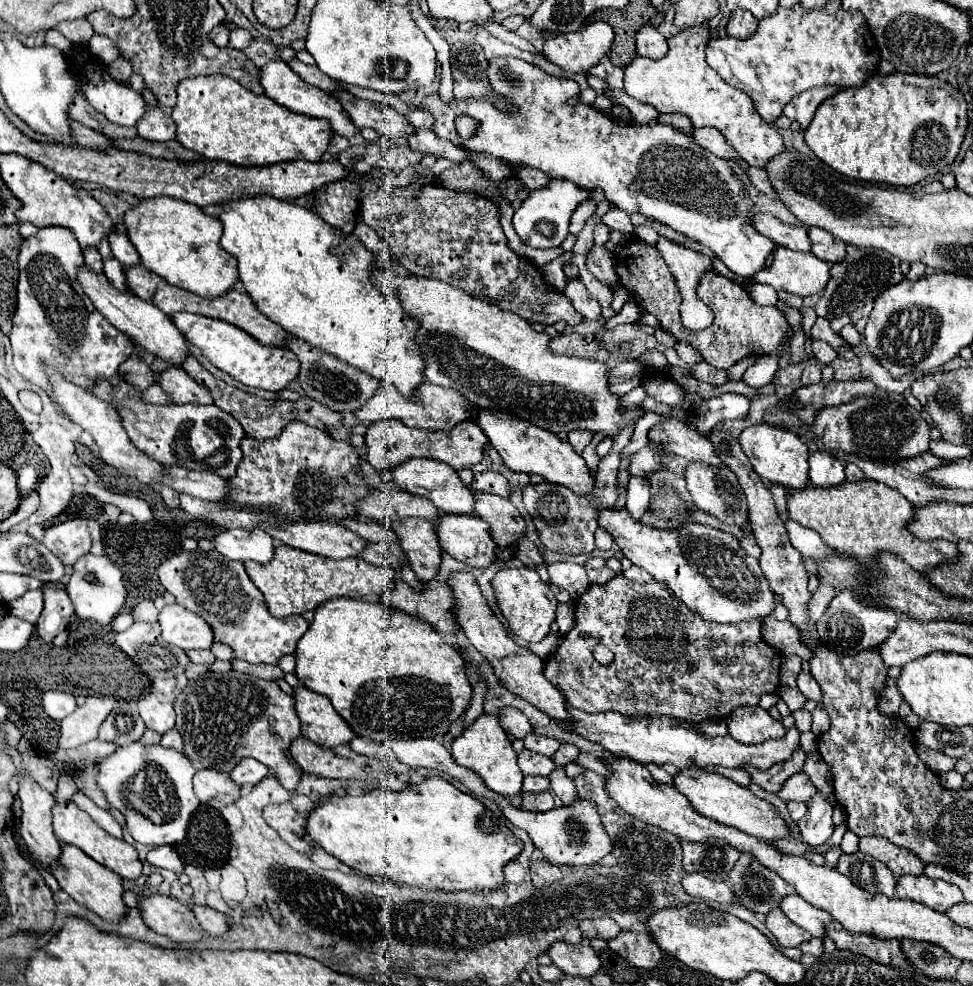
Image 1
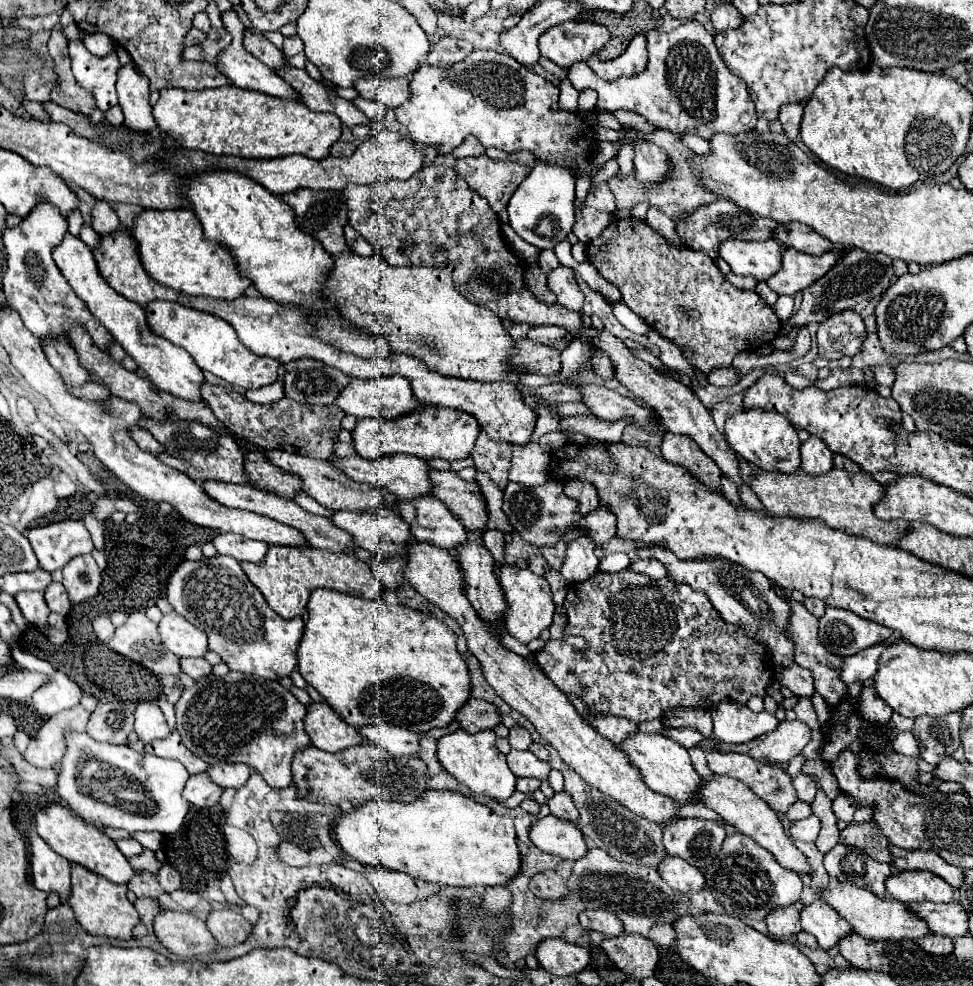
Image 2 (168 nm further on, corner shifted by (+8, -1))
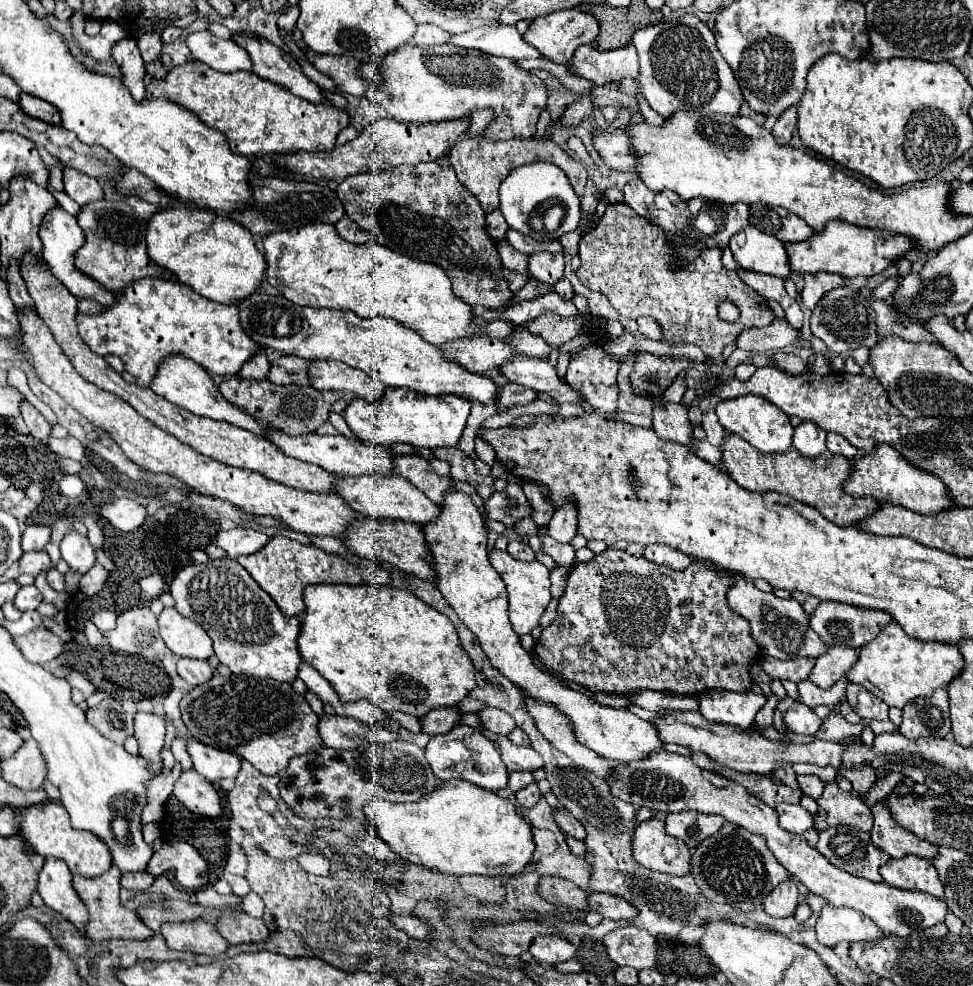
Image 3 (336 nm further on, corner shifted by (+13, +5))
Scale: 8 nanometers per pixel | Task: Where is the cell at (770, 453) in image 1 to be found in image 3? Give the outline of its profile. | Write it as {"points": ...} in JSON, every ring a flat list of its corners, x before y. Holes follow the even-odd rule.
{"points":[[745,394,745,396,737,396,733,400,723,400,715,406,715,412,717,412,721,426,727,432,739,434,743,440,747,440,751,446,755,446,761,452,785,452,793,444,791,442,793,426,789,424,789,416,761,396]]}

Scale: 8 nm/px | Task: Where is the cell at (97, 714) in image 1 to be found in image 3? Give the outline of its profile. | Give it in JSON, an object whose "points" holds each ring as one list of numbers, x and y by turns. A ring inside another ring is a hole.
{"points":[[33,738,25,740,25,744,9,760,1,762,3,780,21,790,41,788,45,774,47,770,43,766,43,756,39,754,39,744]]}

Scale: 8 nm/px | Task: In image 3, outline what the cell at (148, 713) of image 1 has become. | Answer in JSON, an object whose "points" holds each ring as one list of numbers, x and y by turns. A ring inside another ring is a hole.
{"points":[[135,714,135,738,139,742,139,756,151,766,153,774,161,772,161,750,165,744,165,720,157,714]]}

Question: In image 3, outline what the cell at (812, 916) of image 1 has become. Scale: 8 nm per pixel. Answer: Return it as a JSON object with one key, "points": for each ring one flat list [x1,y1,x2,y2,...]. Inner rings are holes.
{"points":[[825,906,817,920,817,938,831,948,839,942,877,942,885,936,887,932,871,918,851,908]]}

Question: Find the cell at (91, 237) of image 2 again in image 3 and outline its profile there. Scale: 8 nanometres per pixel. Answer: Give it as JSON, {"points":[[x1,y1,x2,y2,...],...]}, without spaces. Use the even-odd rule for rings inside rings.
{"points":[[51,184,47,186,47,190,53,194,53,198,55,198,55,200,57,200,57,202,59,202,59,204,69,212,69,214,73,214,73,216,75,216,75,214,79,212,79,204,77,204,77,202,73,202,67,194,63,194,61,190,55,190]]}

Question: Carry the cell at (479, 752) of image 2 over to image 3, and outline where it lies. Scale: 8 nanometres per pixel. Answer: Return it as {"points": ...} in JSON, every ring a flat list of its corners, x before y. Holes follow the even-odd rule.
{"points":[[459,724,445,734,433,736,429,740,427,748,425,748,425,758,427,758,433,774,441,780,461,778,461,780,467,780,471,784,477,784,479,788,491,790,491,792,497,792,497,790,505,788,507,780,509,780,507,768,501,762,501,756,495,750,493,742,487,740,479,730,475,730,471,726,461,726]]}

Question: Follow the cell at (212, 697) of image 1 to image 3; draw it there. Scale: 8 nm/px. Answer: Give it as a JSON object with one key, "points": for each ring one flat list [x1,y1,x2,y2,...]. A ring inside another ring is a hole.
{"points":[[215,674,211,682,207,682,207,686,197,686,193,688,193,692,189,692,183,698,181,714,193,738,201,738,201,742,207,742,209,746,219,746,221,750,233,752,249,760,263,774,279,774,287,768,287,760,291,760,293,756,309,754,325,746,317,730,317,722,319,722,317,714,309,708,305,696,297,694,291,688,291,684,285,684,285,682,251,678,251,676,247,678,247,676,235,676,235,674,225,678,221,674]]}

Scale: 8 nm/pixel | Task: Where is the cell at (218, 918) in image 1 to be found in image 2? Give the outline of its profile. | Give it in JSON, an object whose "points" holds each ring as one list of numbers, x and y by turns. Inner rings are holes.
{"points":[[216,910,206,918,206,926,220,946,234,946,246,940,252,924,234,910]]}

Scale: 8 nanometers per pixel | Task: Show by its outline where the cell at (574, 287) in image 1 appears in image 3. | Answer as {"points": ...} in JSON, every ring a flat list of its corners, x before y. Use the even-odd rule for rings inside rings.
{"points":[[535,252,535,254,529,256,529,266,527,266,527,270,529,270,535,278,539,278,539,280,551,284,551,286,555,286,557,280,563,278,563,266,565,266,565,264,563,264,563,254]]}

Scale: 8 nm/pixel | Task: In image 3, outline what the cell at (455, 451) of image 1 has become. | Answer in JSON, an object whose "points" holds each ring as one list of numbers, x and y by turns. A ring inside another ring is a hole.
{"points":[[387,388,377,402,353,398,343,412,347,426,361,438,383,446,393,442,407,442,421,448,457,446,469,416,469,400,457,394,427,396,407,388]]}

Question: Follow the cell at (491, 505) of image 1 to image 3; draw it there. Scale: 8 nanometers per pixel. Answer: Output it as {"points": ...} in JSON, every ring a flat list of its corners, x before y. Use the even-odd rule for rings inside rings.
{"points":[[407,454,407,456,395,456,393,458,393,474,407,478,413,486,417,486,431,502,437,506,443,504,443,494,451,488,449,476,439,476,431,470,429,462,417,454]]}

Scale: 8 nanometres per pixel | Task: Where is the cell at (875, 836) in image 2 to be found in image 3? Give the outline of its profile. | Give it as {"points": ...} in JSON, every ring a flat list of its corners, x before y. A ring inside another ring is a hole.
{"points":[[827,784,817,804,827,812,829,826,855,826,863,832,871,830,871,810,857,796,841,790,837,784]]}

